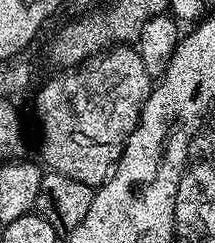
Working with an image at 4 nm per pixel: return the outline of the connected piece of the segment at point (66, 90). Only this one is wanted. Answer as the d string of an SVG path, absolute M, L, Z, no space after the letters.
M115 45L108 51L101 52L93 62L87 61L73 69L63 70L55 79L50 79L38 91L34 99L34 115L38 118L38 151L42 154L41 162L49 170L72 177L92 188L99 188L110 178L114 166L126 148L126 142L138 117L142 114L142 104L150 96L152 77L144 69L137 46Z

